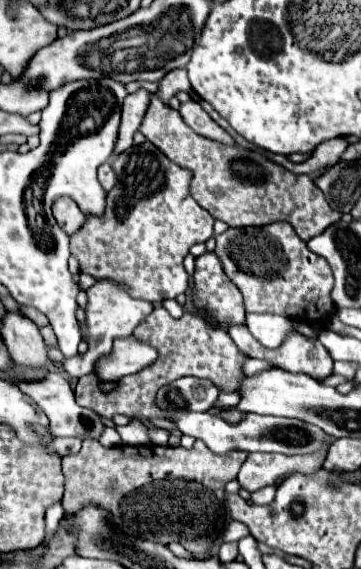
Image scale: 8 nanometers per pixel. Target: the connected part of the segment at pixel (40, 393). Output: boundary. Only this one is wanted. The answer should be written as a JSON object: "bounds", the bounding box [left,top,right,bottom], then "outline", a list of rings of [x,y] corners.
{"bounds":[18,374,106,440],"outline":[[[48,374],[42,382],[18,382],[18,386],[46,412],[46,416],[50,420],[52,436],[74,436],[80,440],[86,440],[86,438],[98,440],[102,436],[102,432],[106,430],[102,418],[96,412],[76,404],[74,390],[70,388],[70,384],[60,374]]]}

